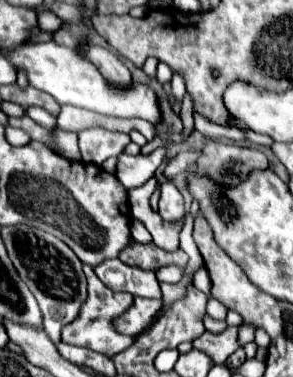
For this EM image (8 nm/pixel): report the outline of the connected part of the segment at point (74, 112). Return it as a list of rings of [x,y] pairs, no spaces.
[[[63,106],[61,114],[57,118],[57,126],[59,130],[83,130],[83,128],[109,128],[109,130],[121,130],[125,134],[129,134],[131,130],[139,130],[147,140],[153,140],[155,136],[155,126],[133,118],[133,120],[121,120],[121,118],[109,118],[109,116],[101,116],[95,112],[87,112],[83,108],[75,108],[75,106]]]

